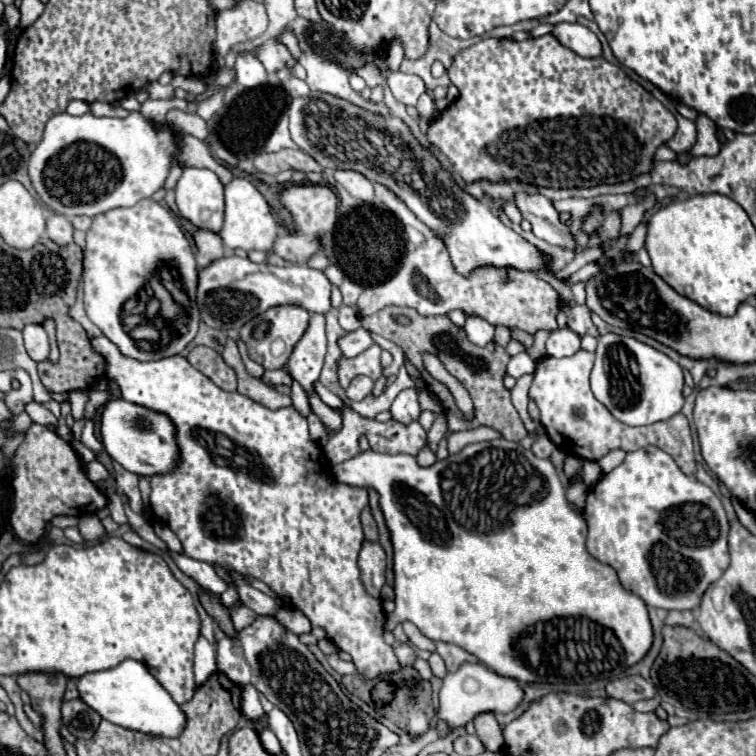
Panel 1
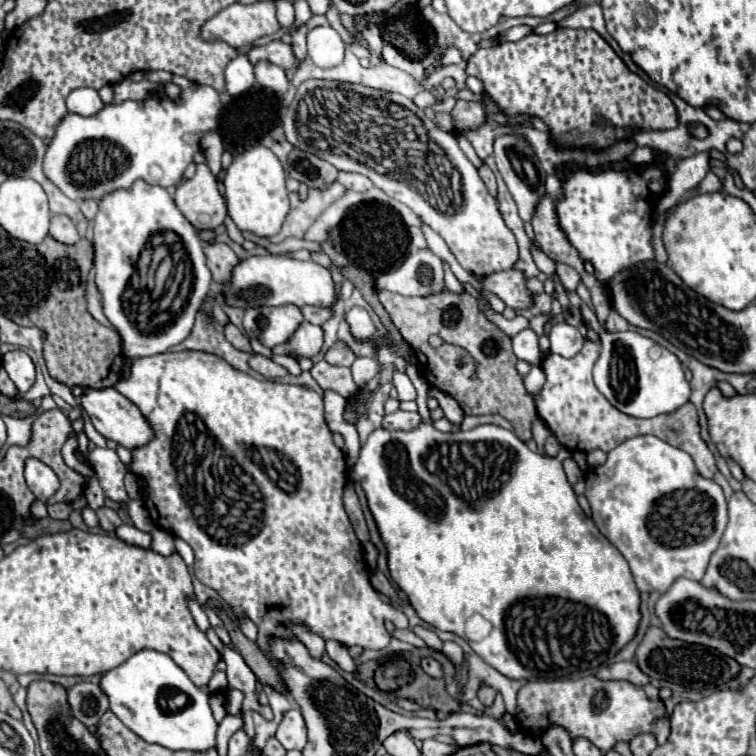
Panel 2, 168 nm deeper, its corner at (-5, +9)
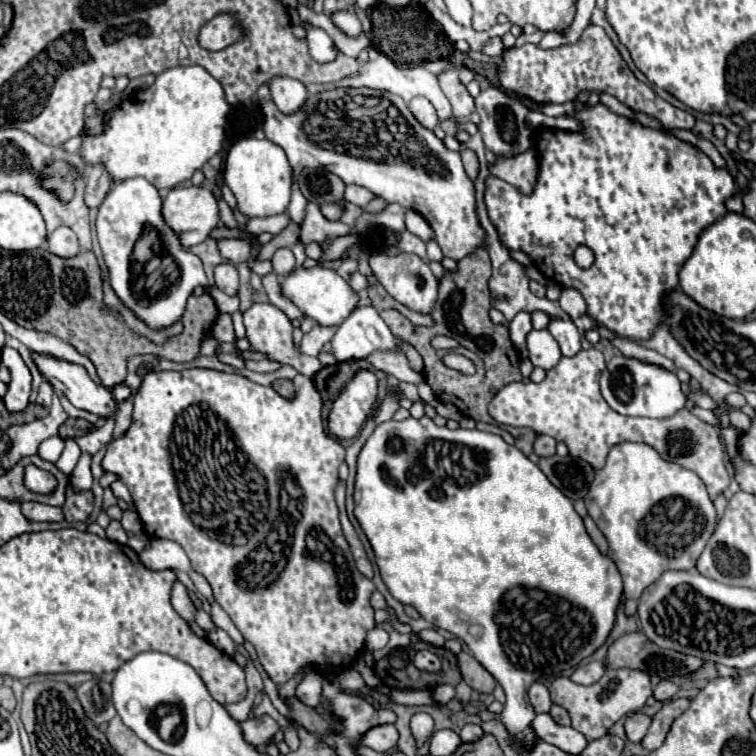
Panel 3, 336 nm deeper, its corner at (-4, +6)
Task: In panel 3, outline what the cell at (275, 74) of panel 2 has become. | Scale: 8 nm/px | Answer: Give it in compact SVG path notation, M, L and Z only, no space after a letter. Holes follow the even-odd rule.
M274 77L274 79L268 81L268 85L270 85L270 91L272 91L272 101L286 115L290 115L292 111L298 111L308 99L306 85L296 81L296 79Z

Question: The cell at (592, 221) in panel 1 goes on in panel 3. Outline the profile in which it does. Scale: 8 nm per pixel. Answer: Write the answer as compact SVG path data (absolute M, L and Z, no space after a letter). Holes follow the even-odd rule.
M598 103L594 107L586 107L586 109L576 109L574 111L574 119L582 125L580 131L564 131L564 129L546 129L546 127L538 127L532 131L532 141L534 147L538 151L538 179L536 179L536 187L532 191L532 195L522 195L516 187L512 187L510 183L504 183L502 179L496 179L494 175L490 175L486 179L486 189L484 189L484 203L486 203L486 211L488 217L492 219L494 227L498 229L500 241L504 243L504 247L508 247L510 251L524 251L532 263L538 267L538 271L554 281L560 287L572 287L576 291L582 293L582 297L586 299L588 311L586 315L590 315L598 325L614 331L618 337L626 337L626 339L650 339L652 331L656 331L656 327L660 327L666 321L666 309L664 309L664 299L670 291L678 289L678 271L684 265L684 261L692 255L694 245L698 241L698 235L702 233L702 229L706 229L708 225L712 225L714 221L718 221L720 217L724 217L728 213L726 209L726 199L736 195L736 183L734 177L726 171L726 169L716 169L714 163L710 161L710 157L706 153L702 153L698 147L684 143L672 135L666 135L658 129L652 127L644 127L634 119L616 115L614 111L610 111L606 105ZM578 245L586 245L592 249L594 253L594 263L590 269L580 269L574 263L574 249Z

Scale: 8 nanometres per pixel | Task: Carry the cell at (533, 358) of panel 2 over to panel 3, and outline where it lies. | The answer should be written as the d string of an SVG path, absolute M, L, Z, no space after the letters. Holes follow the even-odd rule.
M520 311L520 313L510 321L508 329L510 329L510 339L512 339L514 347L520 351L522 357L526 357L526 355L528 355L528 351L526 351L526 335L528 335L530 329L532 329L530 313L528 313L528 311Z

